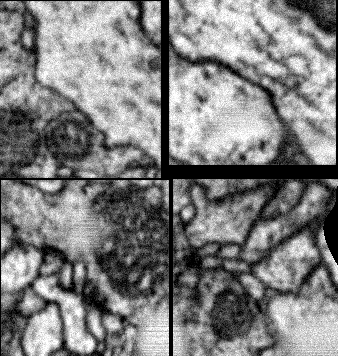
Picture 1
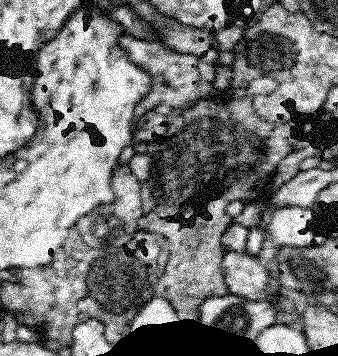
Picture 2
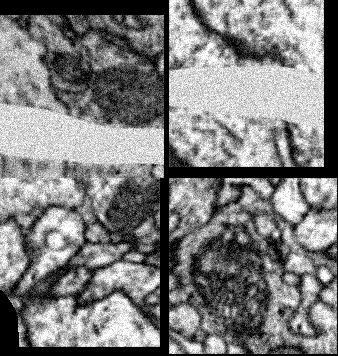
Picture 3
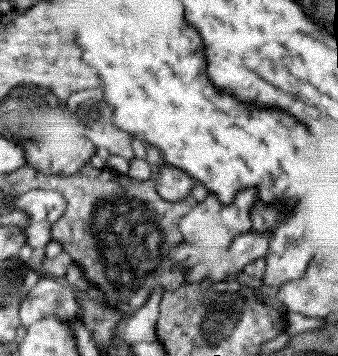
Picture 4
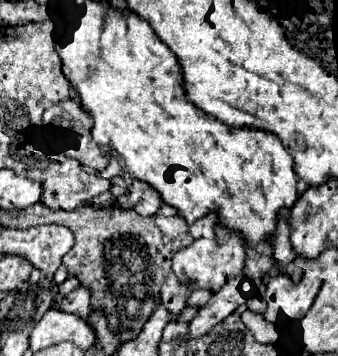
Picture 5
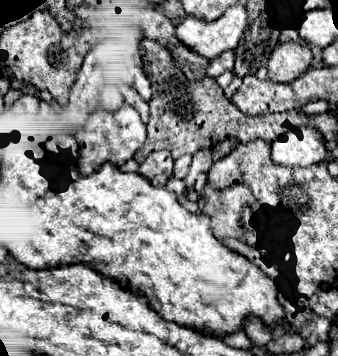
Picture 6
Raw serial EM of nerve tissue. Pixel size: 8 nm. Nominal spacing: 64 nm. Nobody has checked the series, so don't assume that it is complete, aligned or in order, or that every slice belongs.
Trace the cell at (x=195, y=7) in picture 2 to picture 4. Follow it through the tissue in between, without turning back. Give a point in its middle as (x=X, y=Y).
(x=292, y=247)

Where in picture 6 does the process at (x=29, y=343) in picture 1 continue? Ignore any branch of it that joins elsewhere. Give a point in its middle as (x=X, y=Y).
(x=210, y=39)

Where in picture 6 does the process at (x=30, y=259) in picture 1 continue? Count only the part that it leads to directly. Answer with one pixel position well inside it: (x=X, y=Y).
(x=288, y=60)

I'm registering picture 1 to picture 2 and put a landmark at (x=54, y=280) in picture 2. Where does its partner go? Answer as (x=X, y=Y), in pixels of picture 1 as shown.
(x=22, y=72)

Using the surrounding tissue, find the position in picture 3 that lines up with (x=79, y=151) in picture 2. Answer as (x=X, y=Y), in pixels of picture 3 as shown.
(x=316, y=27)

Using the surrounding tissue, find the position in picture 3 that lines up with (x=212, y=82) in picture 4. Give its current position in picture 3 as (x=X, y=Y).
(x=275, y=49)

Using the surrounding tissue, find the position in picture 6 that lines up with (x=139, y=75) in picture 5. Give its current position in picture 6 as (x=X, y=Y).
(x=198, y=290)

